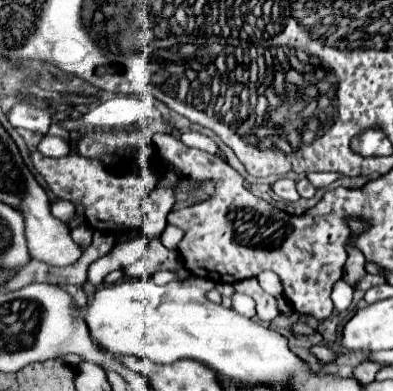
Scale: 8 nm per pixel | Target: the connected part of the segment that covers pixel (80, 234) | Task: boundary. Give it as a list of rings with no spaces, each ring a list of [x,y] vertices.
[[[82,225],[78,229],[72,229],[70,231],[70,237],[74,239],[76,245],[80,245],[82,249],[86,249],[90,245],[90,241],[92,241],[92,229],[88,225]]]

